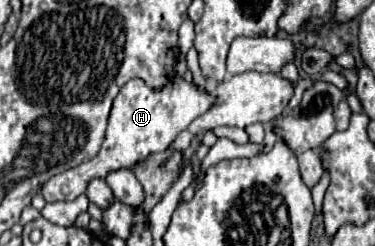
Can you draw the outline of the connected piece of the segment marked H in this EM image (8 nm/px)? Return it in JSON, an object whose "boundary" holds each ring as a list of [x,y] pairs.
{"boundary":[[[175,76],[165,88],[159,90],[149,88],[143,80],[129,80],[113,100],[105,140],[99,154],[91,162],[83,162],[49,178],[41,186],[45,202],[53,202],[53,192],[57,194],[57,200],[71,200],[75,198],[75,192],[85,192],[87,182],[93,176],[107,176],[113,170],[131,168],[135,162],[147,158],[149,154],[169,148],[179,132],[183,132],[197,116],[205,114],[211,106],[213,96],[207,90],[195,86],[193,82],[185,82],[179,76]]]}

